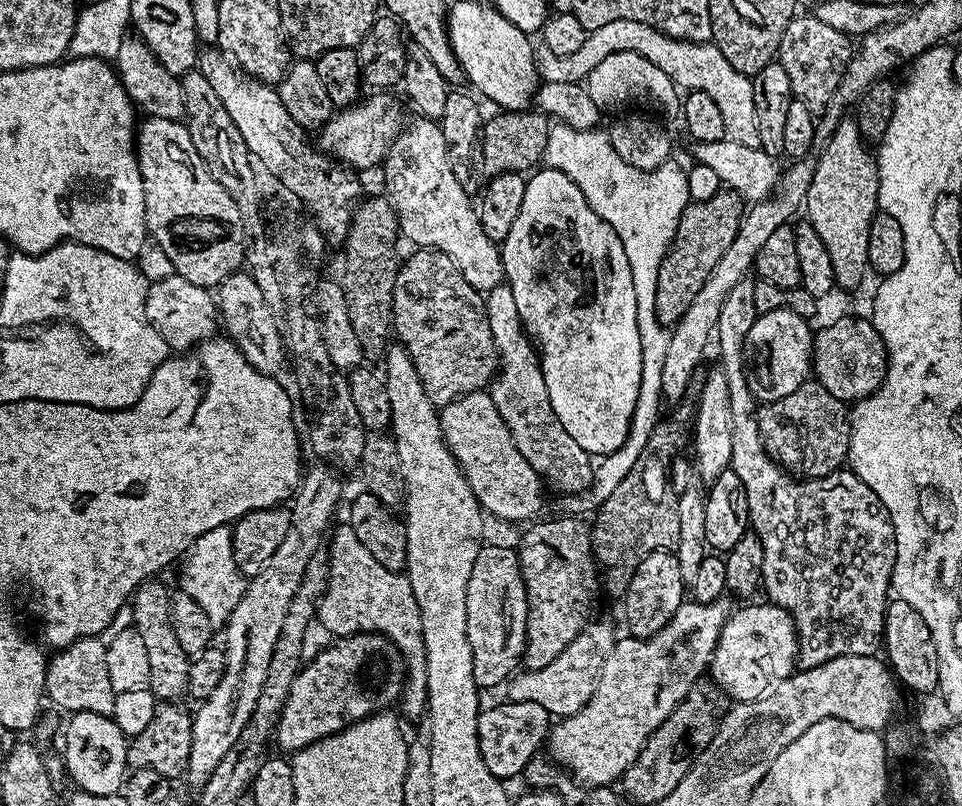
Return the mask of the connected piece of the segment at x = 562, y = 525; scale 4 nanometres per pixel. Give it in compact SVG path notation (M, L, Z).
M564 516L561 520L543 520L533 523L529 527L533 528L525 534L524 541L518 544L520 569L524 575L524 585L528 590L528 621L526 622L526 642L524 643L524 658L522 661L523 667L527 670L542 670L542 666L550 666L550 662L554 662L558 658L558 654L562 654L562 650L566 650L566 646L570 646L570 642L574 642L574 638L578 638L578 634L584 631L593 619L592 607L596 604L596 591L599 593L602 588L596 556L592 553L592 533L589 525L587 523L583 524L580 520L575 520L572 516Z

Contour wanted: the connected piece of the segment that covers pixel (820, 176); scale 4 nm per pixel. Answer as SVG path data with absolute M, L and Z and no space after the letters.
M845 118L834 130L834 134L823 143L824 150L820 160L815 161L813 180L810 182L808 196L804 200L803 211L808 211L807 223L818 230L818 238L826 245L830 254L830 262L834 266L836 288L856 288L864 280L864 275L869 275L868 251L870 250L870 222L878 211L878 170L876 169L875 155L868 152L869 145L863 134L858 130L855 119Z

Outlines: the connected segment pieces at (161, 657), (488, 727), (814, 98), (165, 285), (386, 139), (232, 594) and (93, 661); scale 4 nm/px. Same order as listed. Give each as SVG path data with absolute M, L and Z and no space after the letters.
M152 578L140 585L130 597L132 608L131 627L138 630L142 643L146 646L146 655L150 661L150 678L147 682L157 701L180 702L185 699L188 690L188 675L190 674L190 658L182 646L178 646L178 638L174 635L174 626L170 618L169 589L159 584L159 579Z
M503 702L493 708L485 707L478 718L478 746L482 750L482 762L486 762L486 770L497 776L501 782L508 782L511 776L519 777L524 771L526 762L537 755L545 747L550 731L548 712L538 702Z
M796 14L782 36L778 63L784 67L786 74L790 74L793 97L806 102L812 113L820 114L830 98L834 98L834 90L838 90L838 82L842 82L842 74L852 60L853 51L853 41L846 33L834 30L815 14Z
M175 274L167 275L161 280L153 279L149 283L146 294L146 318L150 326L158 330L158 334L173 353L184 354L217 335L218 305L215 295L209 289L194 286L194 282L186 282L186 278Z
M390 94L372 95L376 96L370 97L369 100L361 99L351 108L337 111L318 134L320 136L319 143L317 142L319 149L352 170L372 168L375 164L377 167L388 155L392 143L396 141L406 124L404 112L394 97L386 96Z
M231 527L215 528L202 534L192 545L183 564L179 587L186 594L190 594L190 598L194 598L194 602L198 602L202 610L206 610L206 618L210 618L214 626L227 624L246 587L246 578L234 562Z
M87 636L85 640L76 640L72 644L67 644L67 646L59 649L59 651L53 655L56 657L51 657L51 659L48 660L44 691L49 701L52 699L58 707L65 708L65 713L93 712L94 714L111 716L114 710L114 698L117 693L110 686L110 674L106 671L104 648L100 646L96 648L96 643L98 643L97 637Z

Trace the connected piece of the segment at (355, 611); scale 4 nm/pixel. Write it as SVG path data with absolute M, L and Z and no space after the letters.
M344 522L330 536L327 545L330 578L320 600L318 622L326 626L333 637L357 636L359 632L376 632L384 636L400 651L404 660L404 691L400 694L398 708L410 719L423 717L428 711L428 687L426 686L426 642L422 638L422 614L414 598L407 575L391 572L370 555L370 550L358 542L352 525Z

